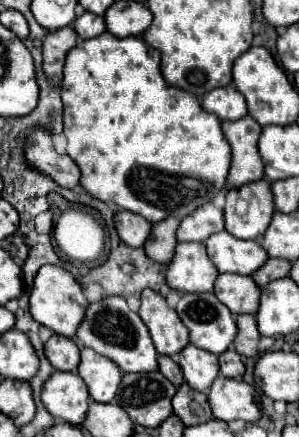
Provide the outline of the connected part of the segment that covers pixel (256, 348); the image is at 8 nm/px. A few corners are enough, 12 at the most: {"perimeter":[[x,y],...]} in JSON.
{"perimeter":[[255,315],[237,317],[233,349],[243,357],[259,357],[275,339],[261,337]]}

